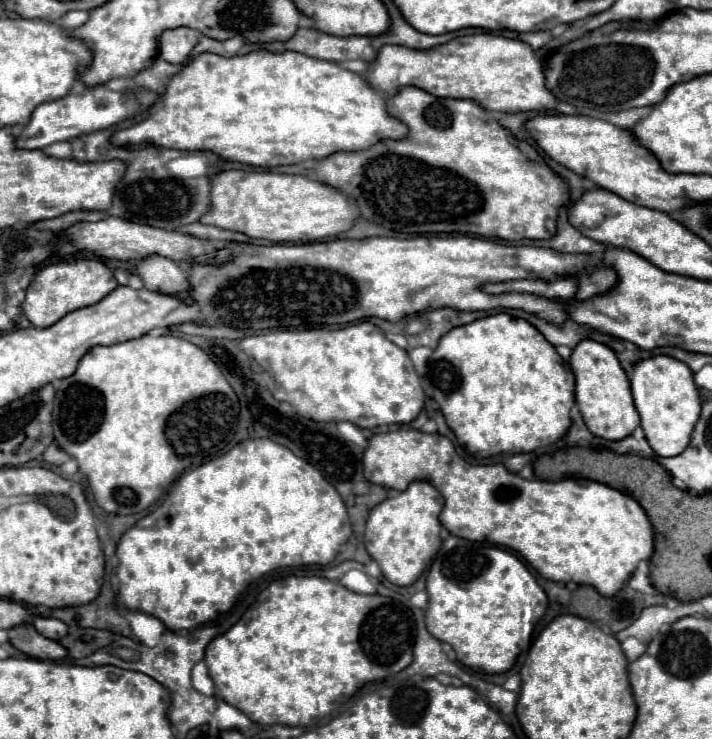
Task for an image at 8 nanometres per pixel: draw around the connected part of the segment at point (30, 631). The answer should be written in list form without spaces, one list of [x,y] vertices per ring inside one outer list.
[[[32,624],[14,626],[8,630],[8,636],[10,636],[10,644],[16,650],[20,650],[32,658],[38,658],[38,660],[66,658],[66,648],[62,648],[58,642],[54,642],[50,638],[42,638],[42,634],[38,634]]]

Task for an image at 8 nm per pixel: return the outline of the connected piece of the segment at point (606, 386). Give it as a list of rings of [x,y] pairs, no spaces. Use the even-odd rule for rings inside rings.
[[[582,340],[570,356],[570,366],[576,376],[576,402],[588,430],[604,440],[622,440],[630,436],[640,426],[640,416],[634,408],[630,380],[616,354],[600,342]]]

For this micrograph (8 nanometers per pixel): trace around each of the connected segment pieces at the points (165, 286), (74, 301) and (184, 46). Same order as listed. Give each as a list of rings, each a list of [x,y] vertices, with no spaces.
[[[148,256],[138,262],[136,268],[148,290],[160,294],[182,294],[182,298],[190,298],[190,282],[186,282],[186,272],[176,262],[164,256]]]
[[[78,258],[70,262],[48,264],[46,268],[38,270],[34,280],[26,288],[26,300],[22,302],[22,310],[34,326],[52,326],[54,322],[58,322],[58,318],[66,316],[68,312],[100,302],[116,286],[118,282],[114,280],[112,270],[98,258]]]
[[[192,28],[166,30],[160,38],[160,58],[172,64],[184,64],[192,48],[198,44],[198,40],[200,40],[200,32]]]

